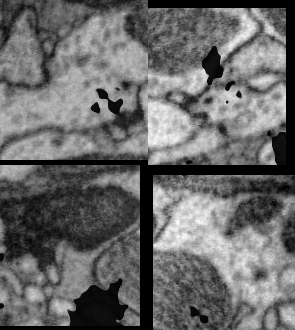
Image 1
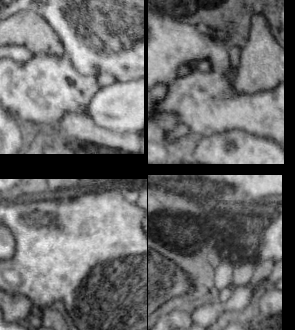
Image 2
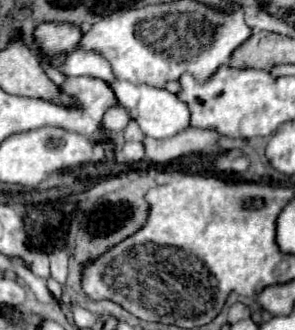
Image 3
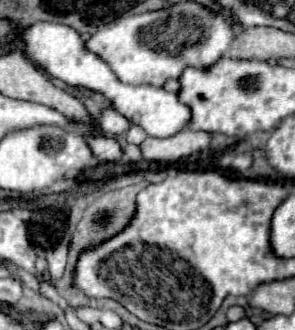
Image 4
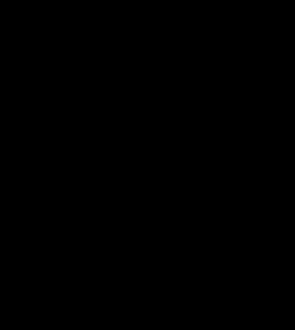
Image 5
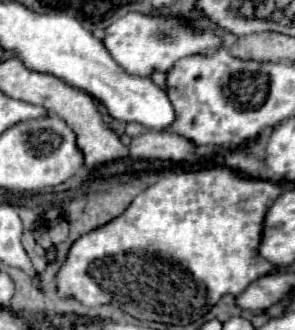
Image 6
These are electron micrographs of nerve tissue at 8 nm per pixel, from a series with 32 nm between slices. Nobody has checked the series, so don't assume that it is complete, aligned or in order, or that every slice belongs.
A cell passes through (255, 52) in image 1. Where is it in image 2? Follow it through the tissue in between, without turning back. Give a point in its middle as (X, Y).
(27, 28)

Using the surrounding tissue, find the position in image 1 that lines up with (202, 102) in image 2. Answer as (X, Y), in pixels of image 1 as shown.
(85, 99)

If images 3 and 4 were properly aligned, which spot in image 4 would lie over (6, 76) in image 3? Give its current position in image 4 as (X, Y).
(3, 78)

